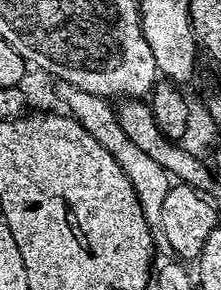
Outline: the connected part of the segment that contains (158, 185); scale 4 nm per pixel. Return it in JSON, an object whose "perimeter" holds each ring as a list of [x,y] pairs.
{"perimeter":[[[56,81],[54,85],[56,96],[63,101],[62,109],[70,117],[77,119],[85,128],[85,132],[89,132],[89,136],[93,136],[93,140],[97,140],[97,144],[101,144],[101,148],[105,148],[113,156],[113,160],[117,160],[117,164],[121,164],[125,176],[129,176],[129,184],[133,184],[133,190],[137,192],[139,203],[151,226],[152,235],[162,235],[163,225],[159,217],[161,208],[165,208],[165,196],[169,196],[173,185],[165,168],[161,168],[161,164],[156,164],[146,152],[141,152],[141,148],[137,148],[137,144],[133,144],[133,140],[129,140],[129,136],[125,136],[125,132],[121,132],[116,107],[108,99],[102,98],[100,94],[85,92],[68,82]]]}

